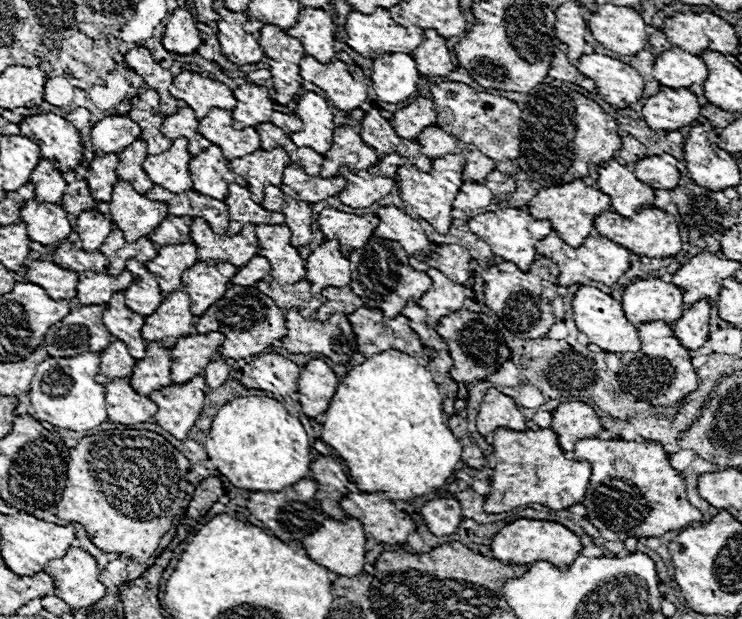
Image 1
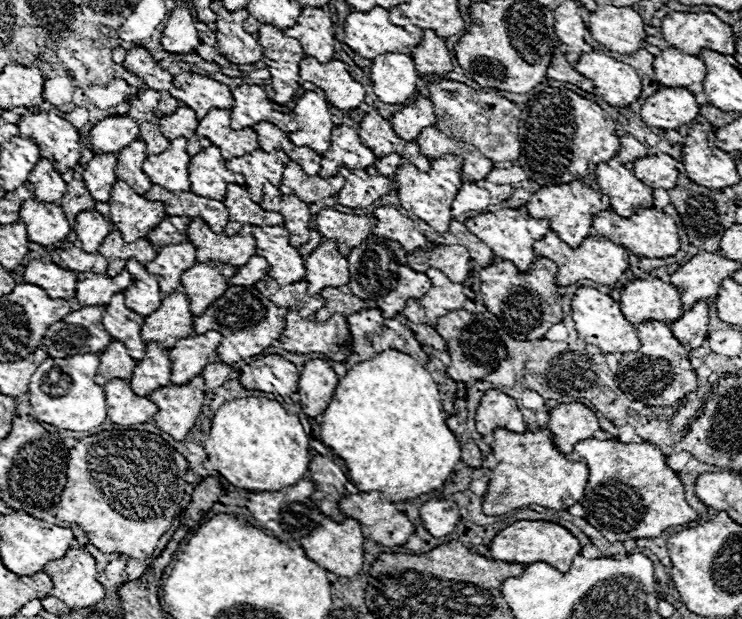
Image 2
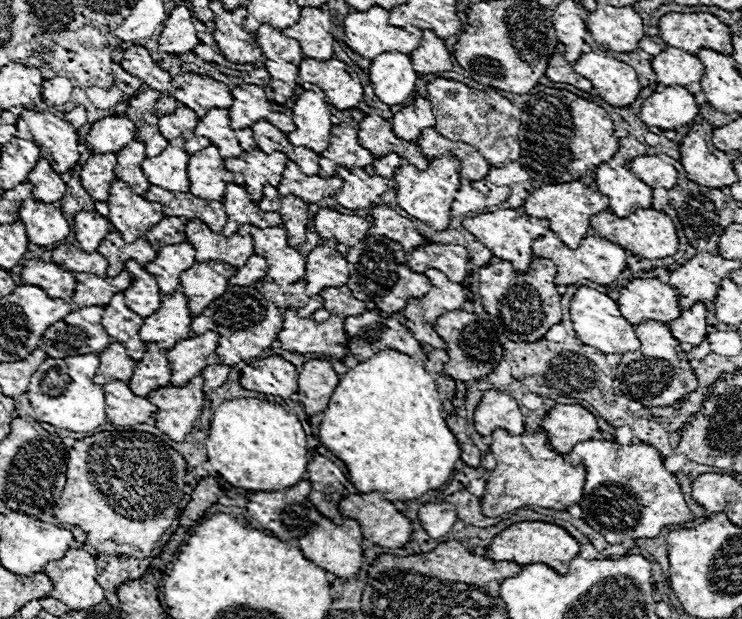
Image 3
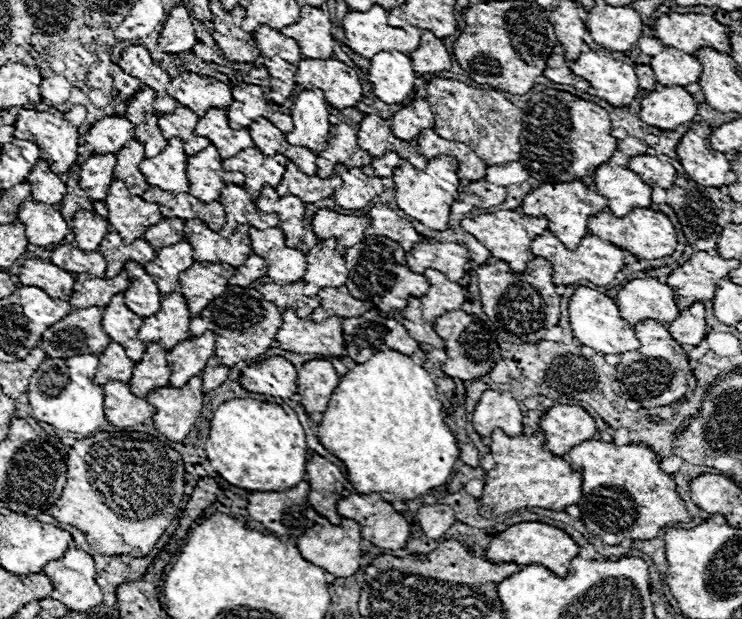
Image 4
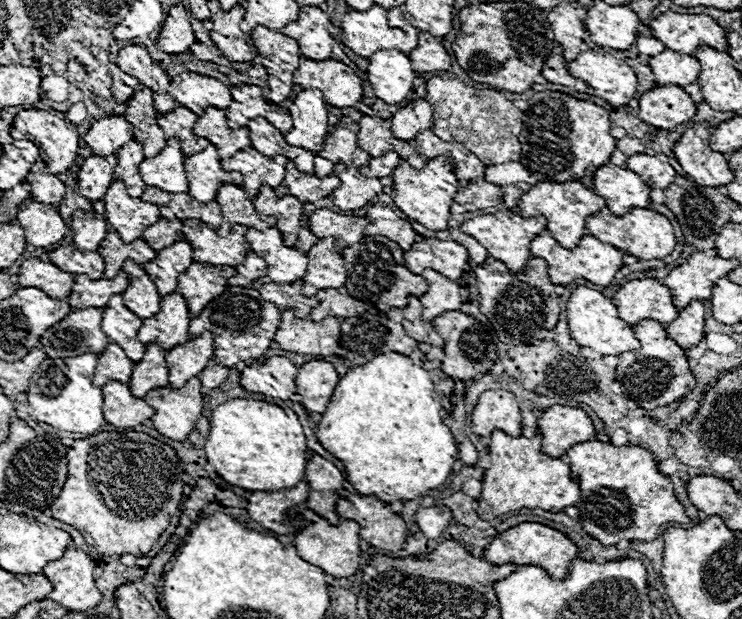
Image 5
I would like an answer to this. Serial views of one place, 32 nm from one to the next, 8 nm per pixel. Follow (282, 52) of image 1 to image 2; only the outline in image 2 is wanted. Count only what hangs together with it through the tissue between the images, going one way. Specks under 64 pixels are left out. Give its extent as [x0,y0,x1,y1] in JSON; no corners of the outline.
[258,24,304,62]

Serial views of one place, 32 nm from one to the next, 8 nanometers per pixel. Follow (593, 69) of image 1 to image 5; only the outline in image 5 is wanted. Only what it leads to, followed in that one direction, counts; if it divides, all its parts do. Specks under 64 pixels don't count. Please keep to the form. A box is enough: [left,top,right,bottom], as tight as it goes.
[568,52,638,106]

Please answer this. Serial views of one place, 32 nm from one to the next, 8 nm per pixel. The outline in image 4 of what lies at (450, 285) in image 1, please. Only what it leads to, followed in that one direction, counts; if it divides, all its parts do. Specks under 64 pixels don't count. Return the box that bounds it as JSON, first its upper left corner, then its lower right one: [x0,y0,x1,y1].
[420,268,466,322]

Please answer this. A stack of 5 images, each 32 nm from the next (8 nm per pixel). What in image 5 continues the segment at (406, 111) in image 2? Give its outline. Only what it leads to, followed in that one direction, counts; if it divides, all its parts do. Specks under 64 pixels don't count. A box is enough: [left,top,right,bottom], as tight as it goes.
[392,100,432,140]

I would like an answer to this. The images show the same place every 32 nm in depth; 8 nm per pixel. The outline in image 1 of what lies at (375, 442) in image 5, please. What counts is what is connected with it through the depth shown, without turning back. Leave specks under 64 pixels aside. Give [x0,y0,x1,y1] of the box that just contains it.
[320,350,462,502]

